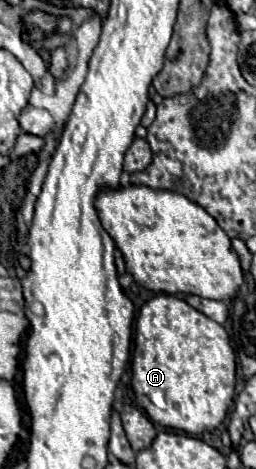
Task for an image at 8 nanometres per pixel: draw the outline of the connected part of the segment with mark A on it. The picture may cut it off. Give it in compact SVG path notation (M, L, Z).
M159 294L151 298L139 312L135 324L135 350L131 360L131 386L137 404L149 414L153 423L187 434L199 436L213 432L229 412L235 394L235 352L229 344L229 336L221 324L207 318L183 298Z

